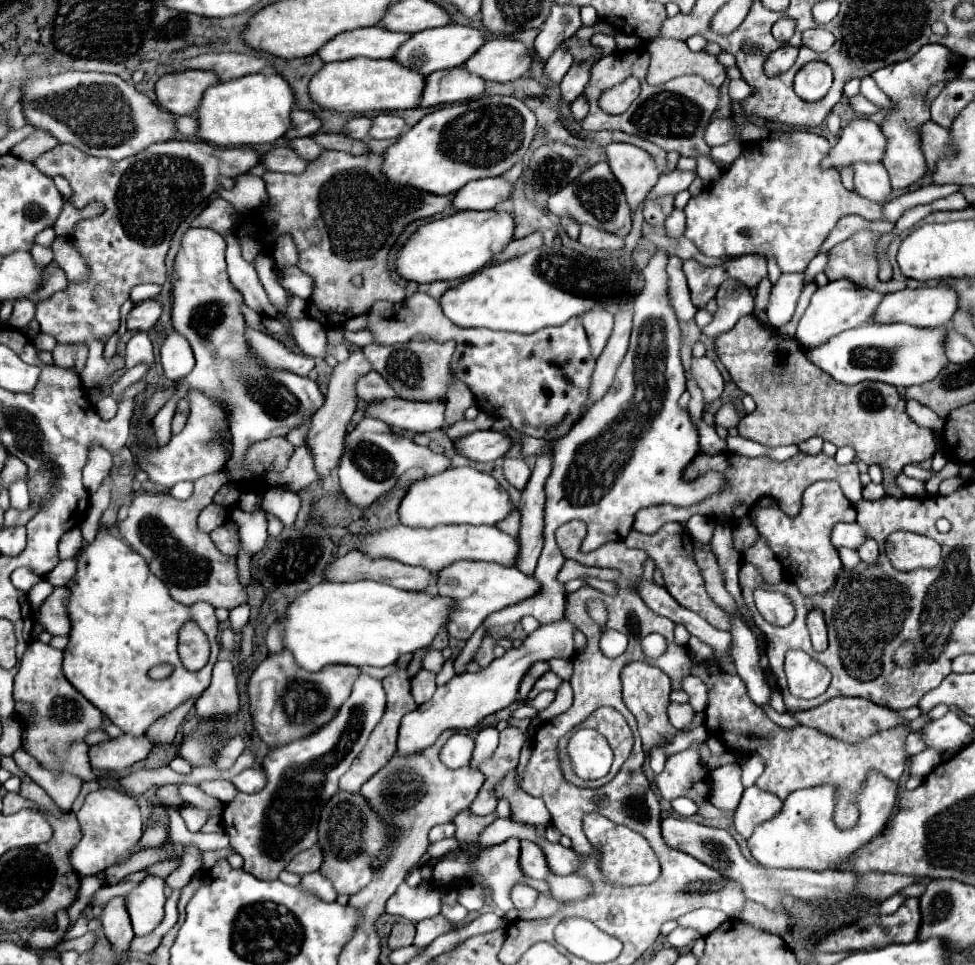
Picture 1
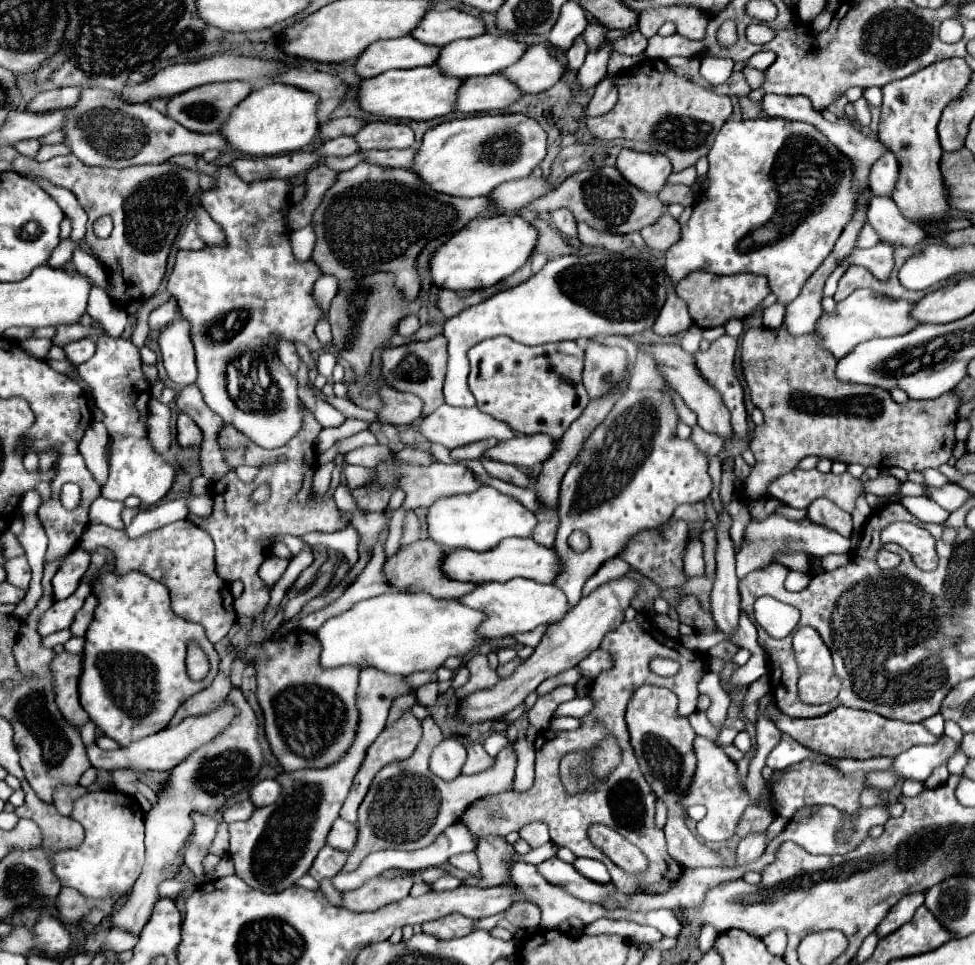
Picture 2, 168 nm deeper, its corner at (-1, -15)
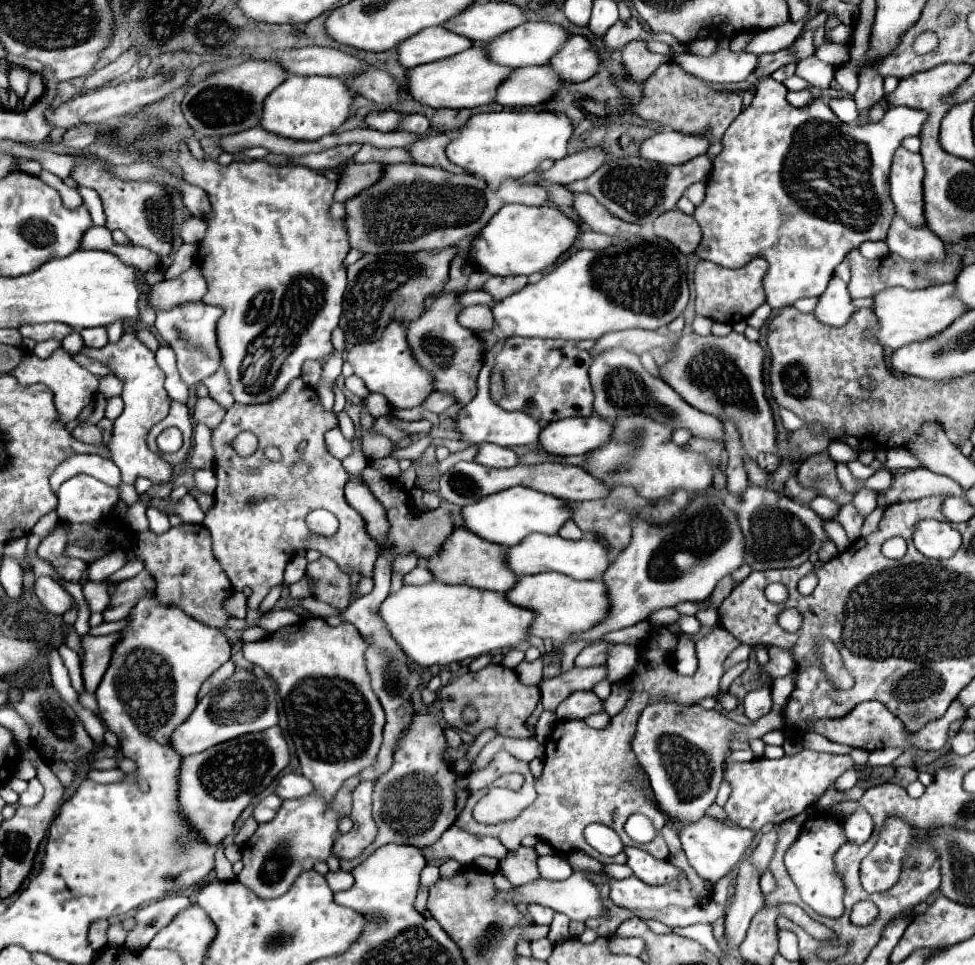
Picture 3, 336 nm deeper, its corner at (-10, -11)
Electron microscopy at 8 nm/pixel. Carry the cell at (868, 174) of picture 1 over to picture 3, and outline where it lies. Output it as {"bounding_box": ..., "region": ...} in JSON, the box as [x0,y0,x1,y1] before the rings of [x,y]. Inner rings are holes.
{"bounding_box":[886,216,944,262],"region":[[[894,216],[892,228],[886,238],[890,252],[908,262],[944,262],[944,242],[928,228],[912,228],[902,216]]]}

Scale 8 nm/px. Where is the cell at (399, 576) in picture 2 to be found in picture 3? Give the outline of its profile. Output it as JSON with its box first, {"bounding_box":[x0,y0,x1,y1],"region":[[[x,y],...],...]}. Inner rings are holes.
{"bounding_box":[426,528,518,592],"region":[[[464,528],[456,530],[444,542],[444,548],[426,562],[426,566],[432,570],[432,574],[440,582],[468,584],[468,586],[476,586],[476,588],[492,590],[492,592],[508,592],[518,582],[518,574],[512,572],[512,568],[508,568],[504,546],[492,544],[492,542],[488,542]]]}

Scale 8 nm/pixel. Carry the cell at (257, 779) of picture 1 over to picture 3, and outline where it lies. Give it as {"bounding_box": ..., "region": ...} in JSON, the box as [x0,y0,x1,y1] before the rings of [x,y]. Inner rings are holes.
{"bounding_box":[276,774,312,798],"region":[[[284,774],[278,778],[278,786],[276,786],[276,794],[280,798],[304,798],[312,792],[312,784],[308,778],[304,778],[302,774]]]}

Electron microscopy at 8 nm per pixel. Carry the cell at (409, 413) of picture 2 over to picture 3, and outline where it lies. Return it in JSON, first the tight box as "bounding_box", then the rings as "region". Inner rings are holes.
{"bounding_box":[424,392,456,414],"region":[[[432,392],[432,394],[428,396],[428,400],[424,402],[424,406],[426,406],[428,410],[436,412],[436,414],[444,412],[444,410],[450,408],[452,404],[456,404],[456,398],[450,396],[450,394],[444,394],[444,392]]]}

